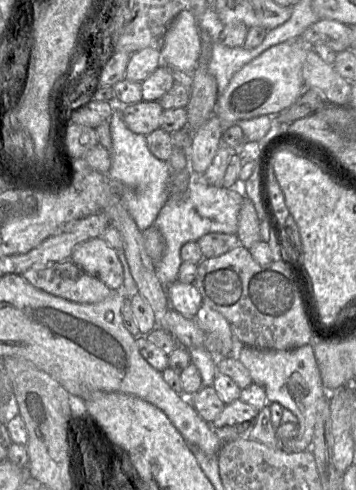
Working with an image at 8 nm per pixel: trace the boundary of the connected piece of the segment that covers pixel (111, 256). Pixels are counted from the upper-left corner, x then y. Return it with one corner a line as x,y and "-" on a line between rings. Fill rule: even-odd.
102,237
90,239
78,246
71,255
71,260
88,274
100,279
110,290
118,290
124,283
123,265
117,250

